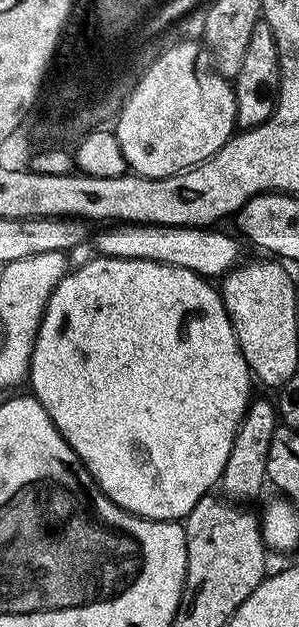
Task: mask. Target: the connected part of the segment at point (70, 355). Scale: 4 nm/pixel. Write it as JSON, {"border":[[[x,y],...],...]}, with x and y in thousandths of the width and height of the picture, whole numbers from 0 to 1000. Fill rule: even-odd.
{"border":[[[318,408],[308,418],[254,431],[247,426],[197,448],[130,518],[104,569],[100,627],[144,646],[177,676],[204,687],[214,702],[251,716],[271,742],[308,756],[351,791],[465,826],[508,826],[528,833],[622,828],[639,812],[709,786],[706,774],[716,777],[736,767],[769,716],[779,715],[783,695],[846,635],[839,589],[793,549],[786,525],[746,483],[742,467],[706,456],[716,455],[676,437],[649,437],[619,427],[498,415]]]}

